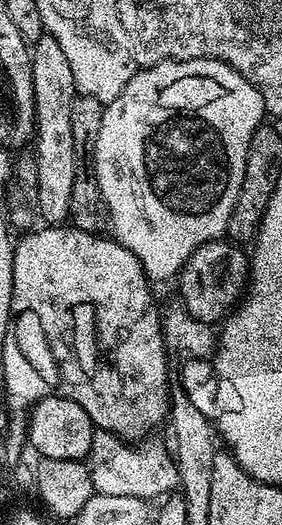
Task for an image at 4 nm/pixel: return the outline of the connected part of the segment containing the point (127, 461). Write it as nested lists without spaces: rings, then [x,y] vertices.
[[[95,430],[91,439],[91,451],[86,461],[95,492],[108,495],[134,496],[142,500],[150,497],[161,498],[179,486],[175,460],[171,454],[156,445],[144,447],[140,451],[126,447],[123,441],[111,430]]]

